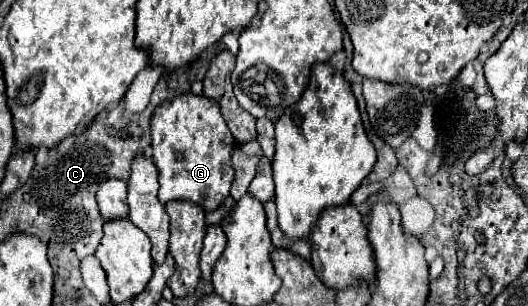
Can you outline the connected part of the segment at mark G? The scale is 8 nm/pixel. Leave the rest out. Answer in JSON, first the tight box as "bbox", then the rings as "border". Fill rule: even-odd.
{"bbox":[151,92,237,212],"border":[[[191,92],[181,94],[173,100],[165,100],[151,118],[151,146],[153,146],[153,162],[159,170],[159,202],[167,204],[173,200],[189,200],[197,206],[201,206],[205,212],[217,210],[223,200],[229,196],[231,178],[235,176],[235,170],[231,170],[231,150],[237,146],[231,130],[227,128],[219,104],[215,100],[209,100],[205,96],[195,96]]]}

